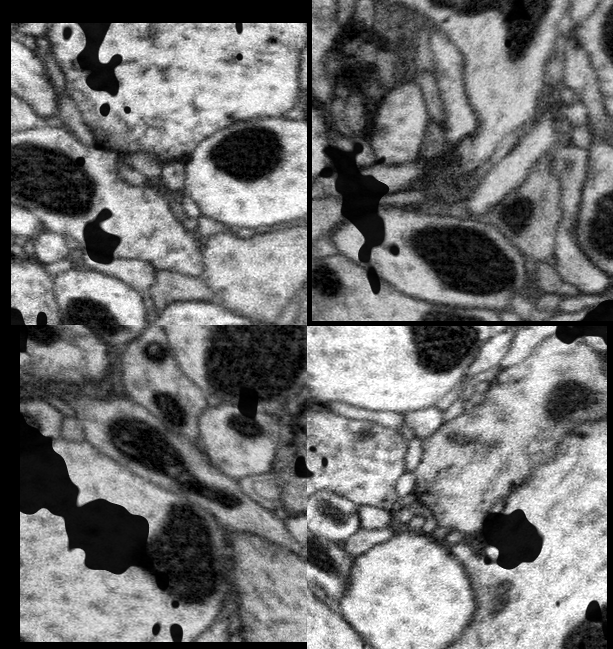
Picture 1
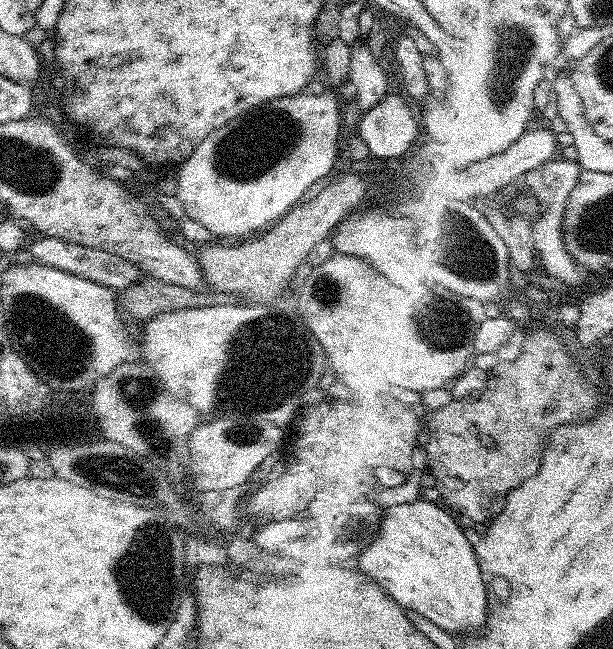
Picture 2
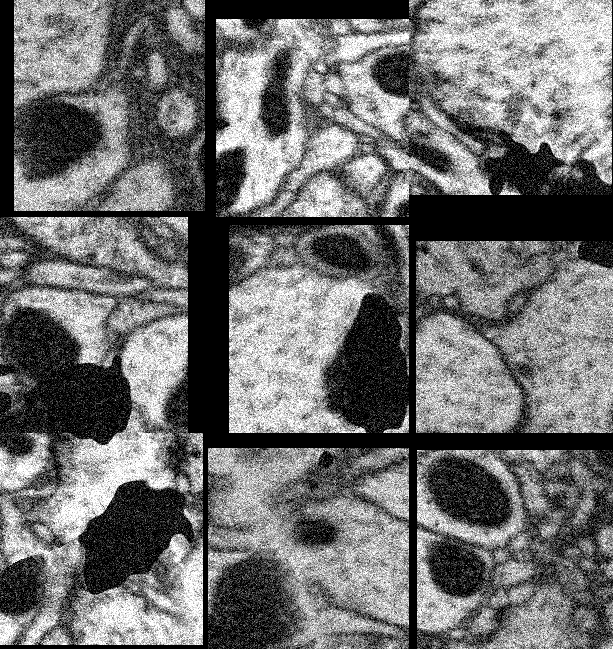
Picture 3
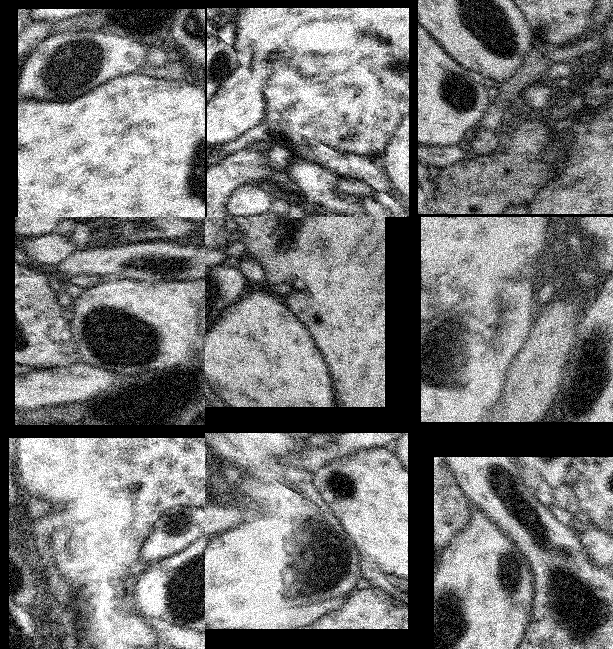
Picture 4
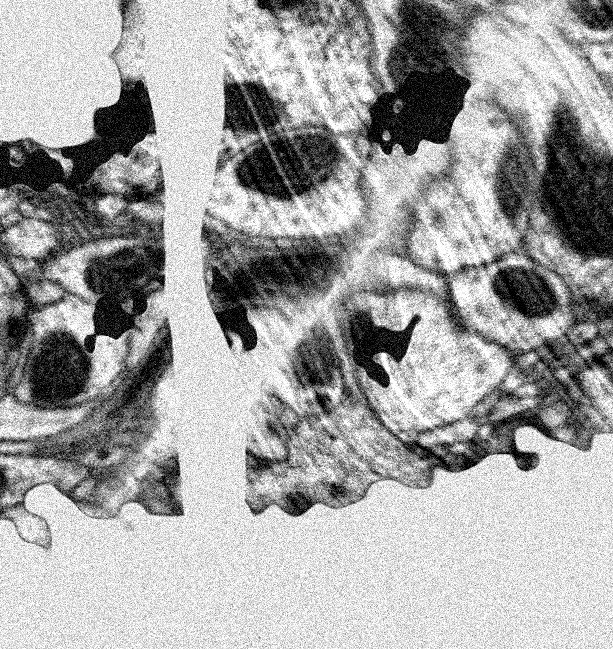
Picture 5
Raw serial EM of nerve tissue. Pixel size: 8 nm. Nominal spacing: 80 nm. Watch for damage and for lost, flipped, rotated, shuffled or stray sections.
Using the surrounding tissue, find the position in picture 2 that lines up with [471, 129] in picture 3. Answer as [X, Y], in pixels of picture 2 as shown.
[83, 139]

